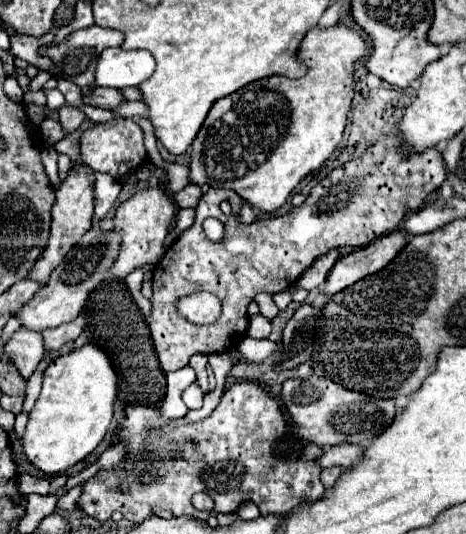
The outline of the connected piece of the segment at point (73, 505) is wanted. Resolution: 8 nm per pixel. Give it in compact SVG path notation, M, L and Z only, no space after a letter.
M84 483L69 490L57 501L57 507L64 511L73 511L77 508L77 501L82 493Z

